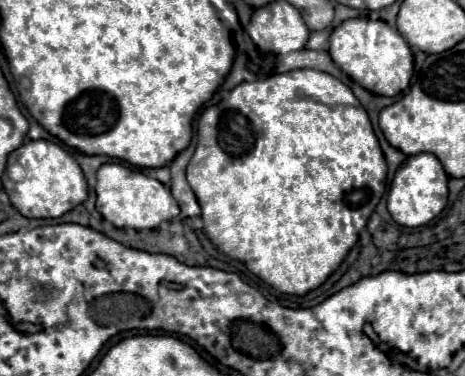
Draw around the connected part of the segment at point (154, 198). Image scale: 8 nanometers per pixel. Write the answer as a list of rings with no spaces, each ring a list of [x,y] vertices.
[[[106,163],[98,169],[96,195],[96,209],[102,213],[106,221],[110,221],[116,227],[130,227],[136,231],[156,229],[162,221],[174,219],[180,213],[176,199],[160,181],[146,177],[140,171],[132,171],[120,163]]]

